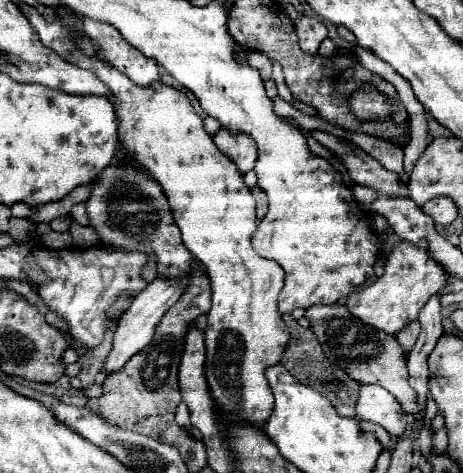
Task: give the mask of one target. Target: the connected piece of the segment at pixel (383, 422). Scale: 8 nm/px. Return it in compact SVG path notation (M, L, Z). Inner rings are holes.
M359 385L359 397L355 405L357 417L379 423L387 433L399 437L407 429L407 421L403 419L403 409L397 399L383 387L377 385Z

